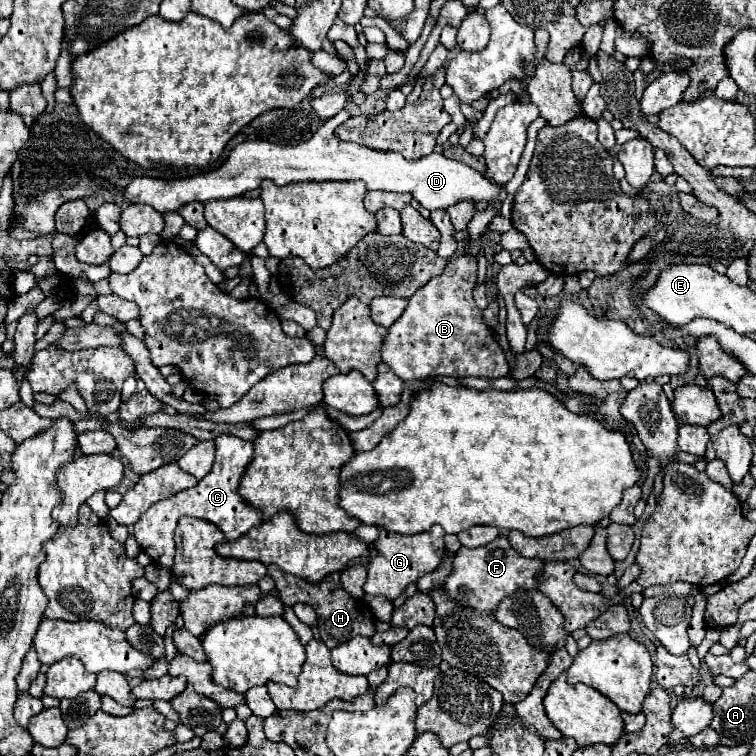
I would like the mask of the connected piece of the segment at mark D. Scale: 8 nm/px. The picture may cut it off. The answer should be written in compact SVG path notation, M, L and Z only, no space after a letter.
M342 109L338 115L334 115L332 119L328 119L308 141L298 143L298 145L276 145L270 141L246 141L240 143L232 149L232 153L228 155L228 159L214 171L208 173L198 173L186 179L176 179L176 181L162 181L162 179L154 179L154 177L136 177L132 179L124 189L122 189L122 197L128 205L150 205L154 207L158 213L166 213L166 211L178 211L182 205L192 203L192 201L212 201L212 199L230 199L230 197L238 197L244 191L250 189L258 189L262 179L272 179L276 185L288 185L288 183L296 183L296 181L352 181L352 179L360 179L366 183L366 187L372 189L382 189L382 191L400 191L400 193L412 193L412 197L426 209L434 211L434 209L448 209L460 201L472 201L474 205L482 205L482 203L492 203L498 195L500 195L500 185L492 183L490 179L486 179L482 173L474 171L472 167L448 159L446 155L440 153L430 153L422 159L414 159L408 161L404 159L400 153L384 153L384 151L374 151L356 143L346 143L334 137L334 129L344 121L342 117L350 117L350 113L346 109Z

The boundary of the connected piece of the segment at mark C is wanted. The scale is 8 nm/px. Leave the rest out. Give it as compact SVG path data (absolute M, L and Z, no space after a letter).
M218 435L218 437L214 437L214 445L216 445L214 465L212 465L210 473L204 479L198 481L198 485L154 503L134 523L134 537L136 537L138 545L150 555L152 563L156 563L160 567L170 569L172 563L174 563L174 529L176 529L176 523L182 515L208 519L210 523L220 527L220 531L226 535L228 541L234 541L234 539L242 537L252 527L258 527L262 523L262 515L254 507L248 507L242 501L242 497L238 495L240 475L244 473L244 467L252 459L252 451L254 451L252 443L244 441L236 435Z

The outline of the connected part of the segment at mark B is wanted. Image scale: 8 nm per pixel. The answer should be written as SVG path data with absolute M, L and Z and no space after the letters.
M472 255L452 257L444 273L420 287L408 299L404 313L388 327L380 349L382 363L386 363L402 381L442 375L488 379L508 375L508 361L472 299L476 271L478 267Z

